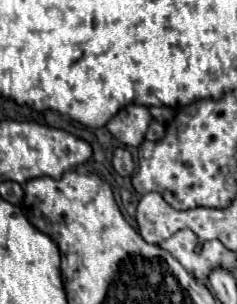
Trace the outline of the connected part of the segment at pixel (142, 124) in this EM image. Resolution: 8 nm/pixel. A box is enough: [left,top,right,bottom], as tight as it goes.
[106,104,152,146]

